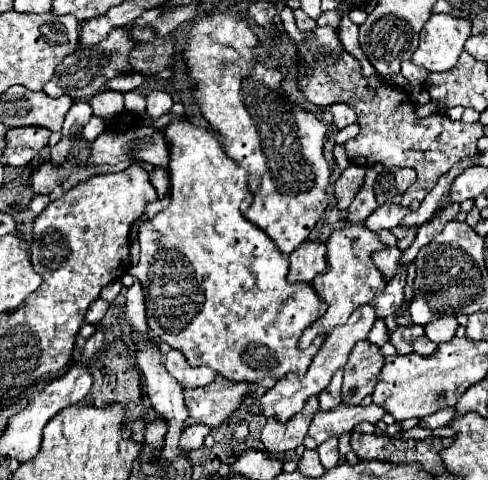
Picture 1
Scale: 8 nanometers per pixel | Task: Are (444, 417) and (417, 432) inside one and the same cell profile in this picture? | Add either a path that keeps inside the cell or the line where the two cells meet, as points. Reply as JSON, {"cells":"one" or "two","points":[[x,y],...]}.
{"cells":"two","points":[[419,424],[419,427],[429,429],[438,429],[448,426]]}

